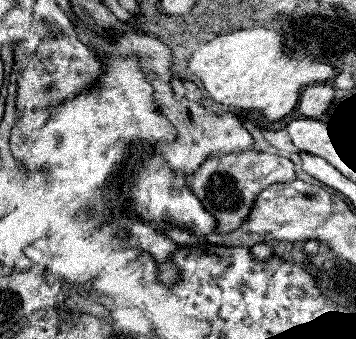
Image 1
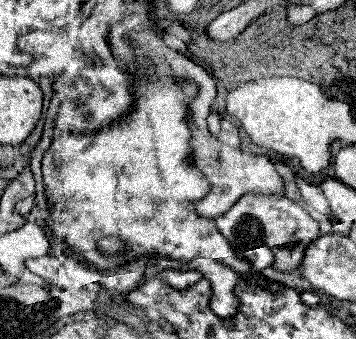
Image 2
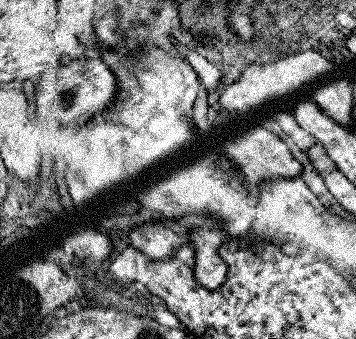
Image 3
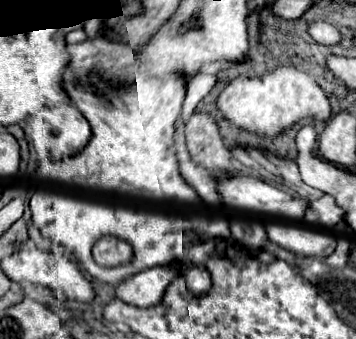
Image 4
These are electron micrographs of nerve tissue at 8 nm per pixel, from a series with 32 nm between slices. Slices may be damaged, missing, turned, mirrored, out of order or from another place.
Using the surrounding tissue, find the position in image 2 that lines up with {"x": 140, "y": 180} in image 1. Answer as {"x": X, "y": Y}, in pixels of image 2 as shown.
{"x": 168, "y": 225}

